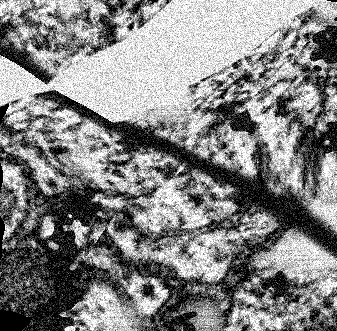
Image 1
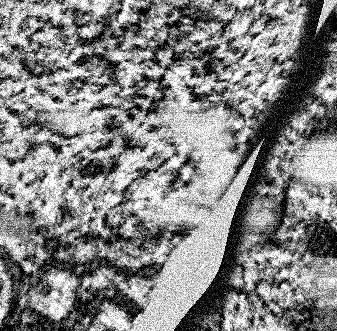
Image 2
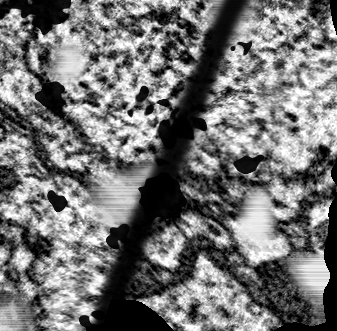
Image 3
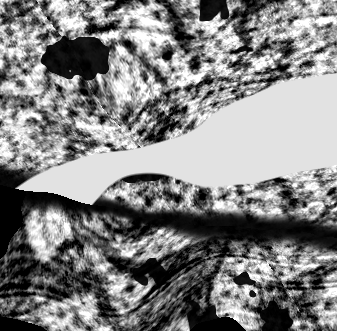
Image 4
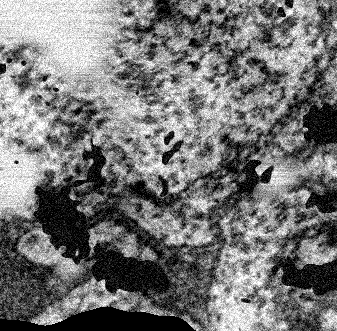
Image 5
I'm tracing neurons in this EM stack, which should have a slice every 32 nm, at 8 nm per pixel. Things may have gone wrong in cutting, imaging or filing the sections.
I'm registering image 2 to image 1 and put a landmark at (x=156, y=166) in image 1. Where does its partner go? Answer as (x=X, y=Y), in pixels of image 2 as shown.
(x=112, y=188)

